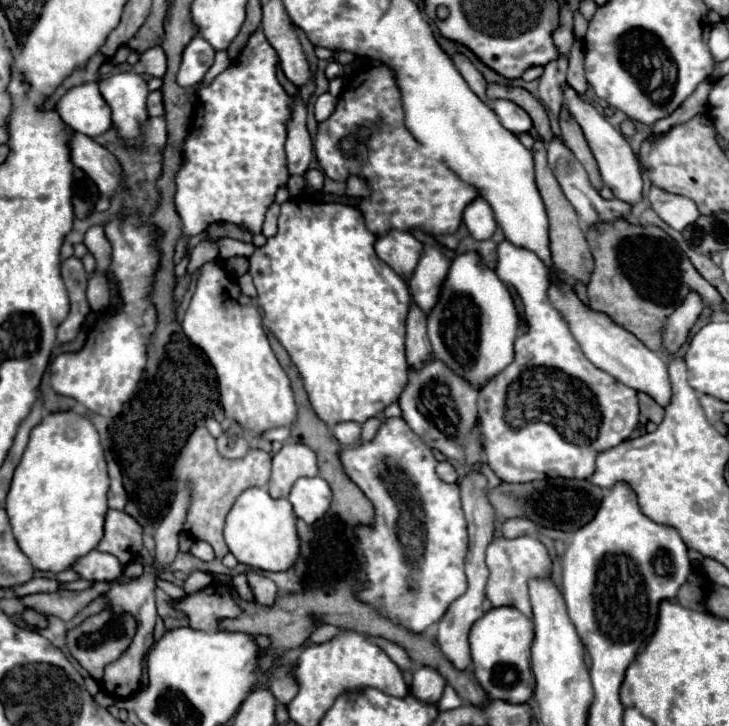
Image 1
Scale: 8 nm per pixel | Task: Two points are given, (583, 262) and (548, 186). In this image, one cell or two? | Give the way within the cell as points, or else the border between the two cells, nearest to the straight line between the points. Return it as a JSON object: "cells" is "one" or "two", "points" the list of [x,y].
{"cells":"one","points":[[566,226]]}

